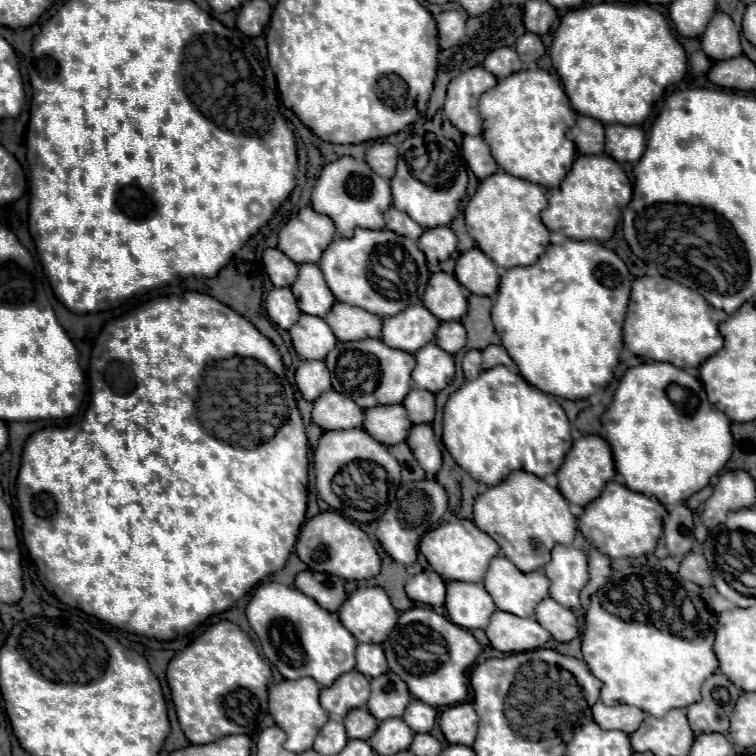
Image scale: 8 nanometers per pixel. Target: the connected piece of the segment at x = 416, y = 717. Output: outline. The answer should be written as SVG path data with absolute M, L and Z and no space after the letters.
M412 700L402 720L412 728L412 732L430 732L436 722L436 710L420 700Z

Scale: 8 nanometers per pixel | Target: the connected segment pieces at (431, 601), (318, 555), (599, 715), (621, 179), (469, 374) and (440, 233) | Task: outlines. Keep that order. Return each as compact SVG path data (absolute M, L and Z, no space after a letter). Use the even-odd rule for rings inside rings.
M424 570L406 582L406 594L412 602L422 602L438 610L444 606L446 584L440 576L436 576L436 572Z
M320 512L304 522L296 542L296 554L310 570L328 572L344 580L368 580L380 574L380 556L372 540L364 530L338 512Z
M596 702L592 706L592 716L602 730L622 730L626 734L632 734L644 720L644 712L628 704L606 706L602 702Z
M578 156L570 174L564 178L562 186L560 186L560 194L558 196L550 196L548 200L548 208L542 212L542 222L548 230L552 232L562 232L564 236L572 238L572 240L610 240L614 230L616 230L616 218L620 214L620 210L630 202L632 198L632 186L626 178L626 174L618 168L618 164L608 158L608 156Z
M468 350L468 352L464 354L464 360L462 360L464 376L466 376L466 378L476 378L476 376L480 374L480 362L482 362L480 350Z
M448 226L430 228L420 236L418 248L426 254L426 260L430 264L438 264L450 258L450 254L456 250L456 234Z

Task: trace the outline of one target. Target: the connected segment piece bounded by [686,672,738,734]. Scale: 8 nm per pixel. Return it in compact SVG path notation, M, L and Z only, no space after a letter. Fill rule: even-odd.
M720 672L712 674L702 686L702 700L686 708L692 732L694 734L704 734L704 732L724 732L726 734L728 732L728 722L730 722L728 718L730 718L736 696L738 696L738 688L734 688L732 682L724 674L720 674ZM716 686L726 686L730 690L730 694L732 694L730 704L716 704L712 700L710 692Z

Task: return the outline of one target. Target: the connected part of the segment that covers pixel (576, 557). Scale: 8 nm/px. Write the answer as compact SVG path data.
M556 544L552 560L544 566L550 580L550 598L564 608L578 608L580 590L588 584L588 558L574 546Z

